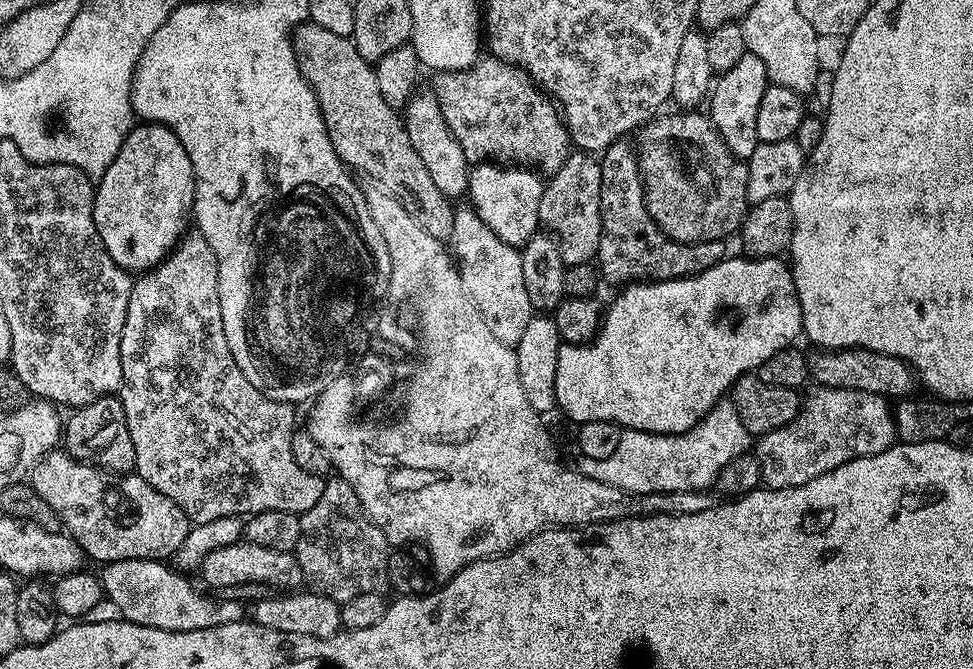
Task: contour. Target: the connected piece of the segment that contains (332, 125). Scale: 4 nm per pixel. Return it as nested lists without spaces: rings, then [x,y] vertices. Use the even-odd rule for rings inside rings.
[[[311,22],[295,25],[292,45],[298,66],[318,98],[330,142],[341,162],[357,173],[365,172],[369,181],[381,184],[392,196],[397,196],[428,236],[451,241],[453,201],[434,186],[426,165],[418,158],[418,150],[410,143],[401,113],[382,98],[375,67],[358,54],[349,37],[333,34]]]

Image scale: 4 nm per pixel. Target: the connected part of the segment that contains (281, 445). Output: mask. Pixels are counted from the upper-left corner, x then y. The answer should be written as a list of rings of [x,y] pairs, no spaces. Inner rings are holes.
[[[185,231],[176,241],[175,247],[159,263],[139,273],[133,279],[130,302],[126,306],[126,326],[122,326],[120,357],[122,358],[122,382],[118,395],[126,410],[126,426],[130,426],[130,439],[134,442],[135,475],[143,478],[150,486],[154,486],[158,494],[173,500],[184,511],[189,522],[192,524],[214,522],[214,518],[227,516],[247,518],[253,512],[266,510],[286,510],[302,514],[310,510],[310,506],[315,506],[318,498],[322,498],[325,477],[310,474],[302,470],[298,462],[294,462],[292,434],[298,428],[297,409],[291,404],[262,394],[262,390],[258,390],[258,386],[253,386],[250,378],[246,378],[246,374],[238,370],[238,362],[234,362],[234,354],[230,354],[230,345],[226,342],[225,332],[222,331],[222,306],[218,302],[218,258],[214,250],[210,250],[210,242],[202,238],[200,231]]]

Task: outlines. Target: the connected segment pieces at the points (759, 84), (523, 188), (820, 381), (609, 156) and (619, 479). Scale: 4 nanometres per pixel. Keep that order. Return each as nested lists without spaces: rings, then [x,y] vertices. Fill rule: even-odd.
[[[745,51],[744,56],[738,58],[734,66],[730,66],[730,70],[715,77],[714,87],[706,104],[707,115],[720,137],[726,142],[728,149],[745,162],[751,158],[761,143],[758,138],[758,106],[769,83],[762,60],[753,52]]]
[[[500,162],[475,165],[468,174],[467,197],[476,212],[506,242],[515,248],[523,248],[531,236],[541,227],[538,206],[542,202],[545,181],[541,173],[528,166],[505,166]]]
[[[869,348],[820,350],[810,360],[810,376],[819,387],[862,390],[885,398],[908,398],[918,388],[918,373],[902,358],[875,352]]]
[[[628,142],[611,144],[599,157],[602,234],[595,263],[601,277],[615,286],[624,286],[629,282],[676,280],[679,276],[695,276],[697,272],[710,270],[710,266],[725,259],[726,244],[723,240],[679,244],[660,231],[644,205],[644,177],[640,175],[637,149],[624,143]]]
[[[730,398],[720,400],[713,406],[698,423],[690,430],[671,436],[670,434],[654,434],[633,428],[622,431],[622,438],[614,454],[610,458],[583,458],[578,464],[579,471],[585,472],[590,478],[598,482],[606,482],[606,486],[614,486],[618,490],[626,490],[634,494],[654,494],[655,492],[673,492],[674,490],[711,489],[727,464],[734,458],[745,455],[752,446],[752,435],[746,430],[737,407]]]

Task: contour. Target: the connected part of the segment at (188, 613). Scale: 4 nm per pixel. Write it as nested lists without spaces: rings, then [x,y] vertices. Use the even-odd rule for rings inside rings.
[[[113,560],[99,569],[100,584],[105,597],[118,606],[123,619],[154,626],[160,630],[185,632],[206,630],[223,624],[238,624],[245,619],[240,600],[219,600],[219,595],[199,592],[183,571],[159,560]]]

